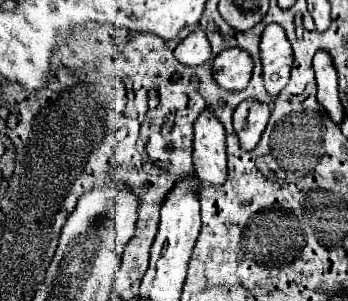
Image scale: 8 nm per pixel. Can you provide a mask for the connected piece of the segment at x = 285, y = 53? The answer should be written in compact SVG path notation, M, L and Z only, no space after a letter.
M279 24L265 26L261 36L261 62L265 88L275 98L289 82L289 72L293 66L293 50L289 46L283 26Z

